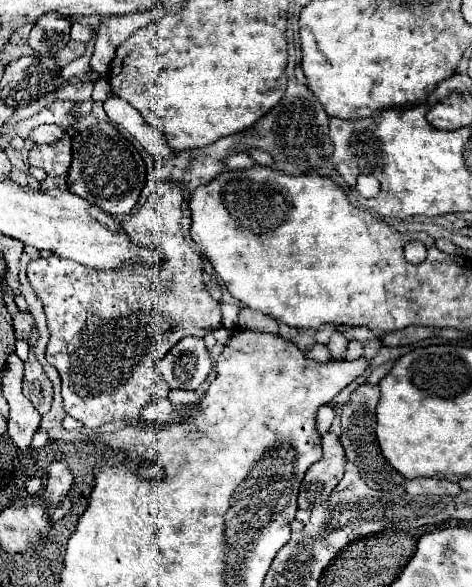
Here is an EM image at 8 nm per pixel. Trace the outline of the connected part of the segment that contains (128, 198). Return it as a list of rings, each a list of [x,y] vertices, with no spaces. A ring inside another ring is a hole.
[[[95,123],[93,127],[73,135],[71,163],[73,165],[67,173],[71,193],[87,199],[109,215],[131,213],[137,205],[139,193],[145,185],[145,165],[139,151],[115,129],[113,123]]]

